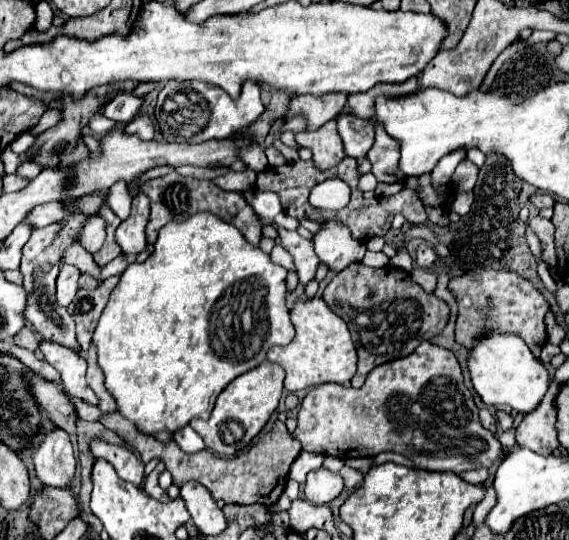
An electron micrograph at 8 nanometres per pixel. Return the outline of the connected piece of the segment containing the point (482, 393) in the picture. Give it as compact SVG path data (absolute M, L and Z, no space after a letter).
M491 333L491 337L477 341L469 353L467 367L471 373L471 383L485 405L511 405L513 411L523 415L539 407L551 385L551 375L545 365L535 359L521 337L511 333Z

